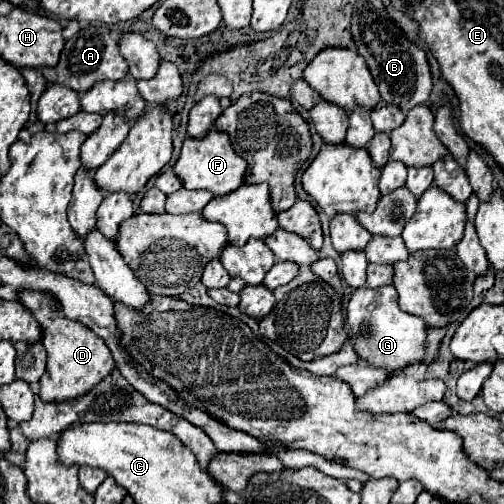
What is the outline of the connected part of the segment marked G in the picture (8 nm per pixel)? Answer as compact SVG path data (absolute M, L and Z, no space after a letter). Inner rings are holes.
M391 285L381 289L355 289L347 307L347 323L351 327L353 349L371 367L383 369L387 375L401 373L425 359L427 323L415 315L403 313L397 305L397 297L397 289Z

